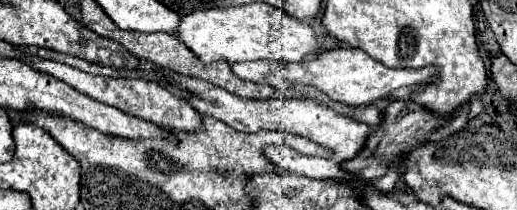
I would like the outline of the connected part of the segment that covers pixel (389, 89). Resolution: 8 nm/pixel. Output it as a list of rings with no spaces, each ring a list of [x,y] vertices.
[[[337,47],[331,51],[319,53],[313,61],[299,61],[299,63],[285,63],[281,69],[277,69],[273,75],[267,77],[267,81],[273,87],[289,87],[289,85],[309,85],[319,91],[323,91],[329,99],[345,103],[345,105],[371,105],[387,95],[391,95],[395,89],[403,85],[415,85],[427,81],[431,75],[435,75],[435,67],[423,67],[423,69],[389,69],[371,59],[365,51],[353,49],[353,47]]]

